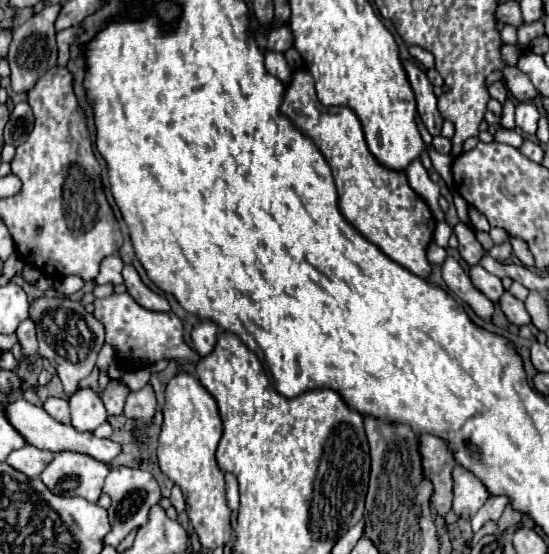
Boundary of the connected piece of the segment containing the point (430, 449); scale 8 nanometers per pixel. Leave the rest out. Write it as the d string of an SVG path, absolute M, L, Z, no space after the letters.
M422 434L420 438L420 456L424 476L432 480L432 510L436 516L450 512L452 506L452 468L454 468L454 454L448 450L446 442L432 436Z

